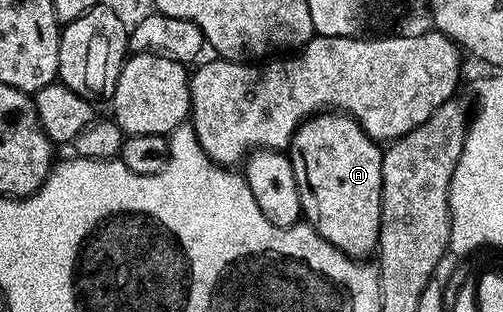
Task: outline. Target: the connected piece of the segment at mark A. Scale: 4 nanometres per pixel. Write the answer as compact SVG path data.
M329 110L303 120L286 152L294 166L303 219L347 256L371 257L380 243L381 145L368 137L353 116Z

